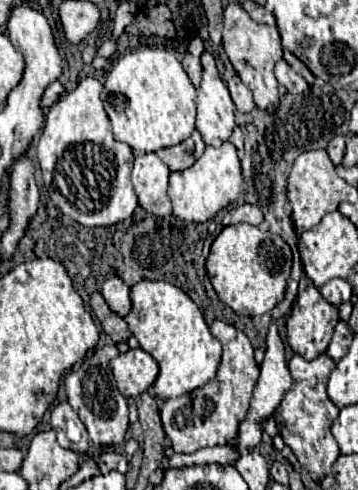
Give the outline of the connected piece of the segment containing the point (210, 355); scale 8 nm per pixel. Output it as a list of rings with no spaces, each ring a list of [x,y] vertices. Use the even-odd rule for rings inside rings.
[[[142,280],[132,286],[130,298],[132,312],[124,320],[128,322],[130,332],[138,338],[140,348],[152,354],[160,366],[160,374],[152,384],[152,394],[156,398],[176,398],[206,386],[216,378],[222,344],[210,334],[200,308],[190,300],[186,292],[168,282]]]

